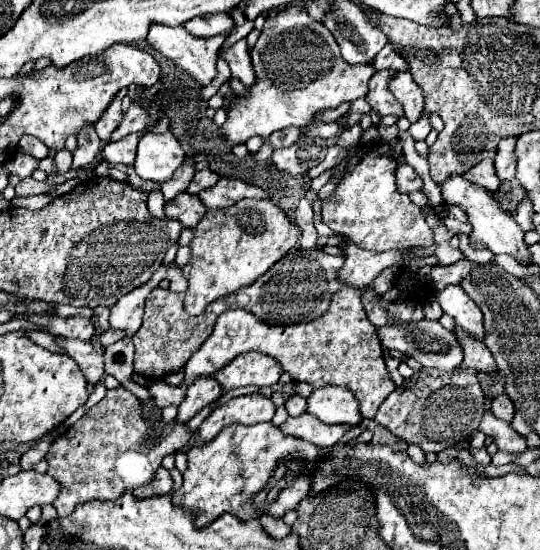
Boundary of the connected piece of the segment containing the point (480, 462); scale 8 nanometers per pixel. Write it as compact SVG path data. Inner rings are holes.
M470 447L469 451L477 463L476 472L482 474L485 466L488 466L491 463L491 456L487 453L486 448L477 450Z

